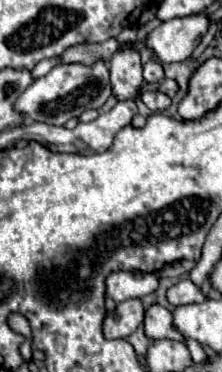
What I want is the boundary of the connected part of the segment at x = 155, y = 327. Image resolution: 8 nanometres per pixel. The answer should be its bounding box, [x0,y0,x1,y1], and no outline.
[144,303,186,341]

